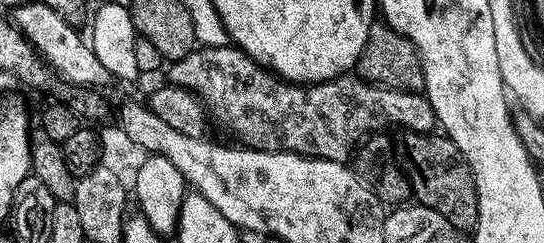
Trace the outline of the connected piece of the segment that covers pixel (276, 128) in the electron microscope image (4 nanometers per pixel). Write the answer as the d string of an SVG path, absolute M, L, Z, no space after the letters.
M200 46L194 48L191 54L187 54L182 60L172 61L168 65L170 85L178 88L190 88L193 93L200 98L202 104L205 105L206 113L221 128L226 128L229 132L234 132L238 136L240 143L246 148L263 148L266 152L298 152L300 156L315 156L323 160L339 160L342 162L348 161L354 155L355 149L358 147L359 141L362 138L368 137L370 133L384 133L384 128L389 128L392 124L402 124L400 127L406 132L419 132L429 134L438 127L439 121L435 110L431 106L431 102L427 97L419 92L404 92L403 90L391 90L384 88L381 84L369 84L362 80L356 74L346 74L337 76L334 80L324 80L321 84L293 84L289 80L285 80L278 76L276 72L270 72L261 64L256 64L243 49L236 46L226 46L223 48L202 48Z

